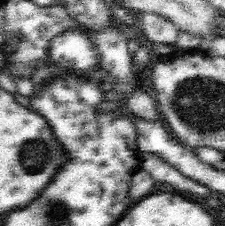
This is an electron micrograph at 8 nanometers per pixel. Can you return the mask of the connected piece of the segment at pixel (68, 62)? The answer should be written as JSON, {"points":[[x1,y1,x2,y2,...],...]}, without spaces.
{"points":[[71,30,55,38,50,45,51,61,59,68,79,73,97,70,97,50,81,30]]}

